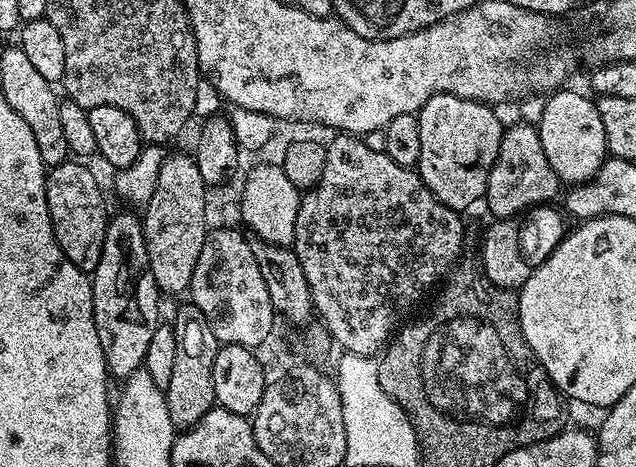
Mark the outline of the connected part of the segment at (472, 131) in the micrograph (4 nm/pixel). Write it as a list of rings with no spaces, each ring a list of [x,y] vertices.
[[[438,94],[433,96],[420,108],[419,123],[421,124],[421,160],[417,167],[417,173],[422,178],[424,184],[433,192],[433,196],[437,196],[437,200],[441,200],[450,210],[458,210],[466,212],[475,201],[482,199],[487,192],[487,181],[489,180],[489,172],[493,168],[493,164],[499,155],[501,148],[501,140],[503,139],[503,132],[505,129],[504,123],[499,123],[499,118],[494,114],[492,107],[486,102],[474,102],[473,100],[465,100],[461,96],[453,96],[452,94]]]

